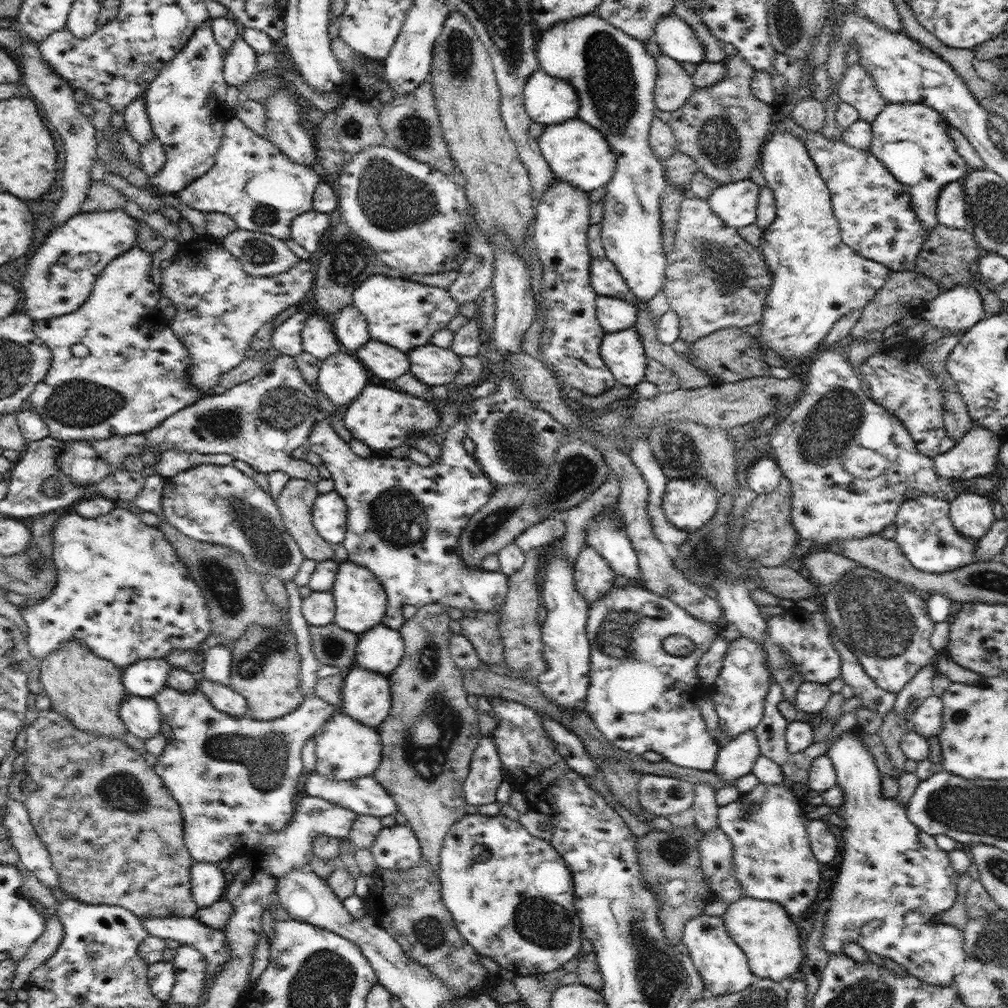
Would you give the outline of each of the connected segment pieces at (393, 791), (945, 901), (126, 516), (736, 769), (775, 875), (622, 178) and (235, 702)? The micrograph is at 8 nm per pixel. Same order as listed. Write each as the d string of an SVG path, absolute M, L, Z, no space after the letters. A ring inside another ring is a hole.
M440 603L426 605L408 621L404 621L399 633L405 642L405 653L401 663L391 672L390 714L380 726L382 758L373 777L386 789L397 808L407 819L408 825L416 834L421 854L428 860L432 872L440 874L440 856L444 838L450 828L466 813L464 781L469 775L469 764L479 740L478 712L467 701L467 693L462 682L461 670L455 665L449 653L451 631L448 627L450 614L448 608Z
M857 724L849 731L838 733L838 737L830 741L827 752L837 774L837 785L844 794L844 804L838 814L844 819L846 828L843 828L842 864L831 893L830 908L825 914L824 951L828 954L842 953L844 945L852 941L861 945L866 953L898 962L908 975L915 976L917 980L932 986L954 985L957 970L966 960L964 932L942 922L940 914L954 906L960 875L952 867L949 854L937 846L935 837L918 830L910 822L907 804L881 796L882 774L861 740L863 732Z
M115 507L114 510L94 518L86 518L78 513L63 513L58 519L53 530L53 558L57 568L57 583L55 589L50 593L48 599L41 601L32 607L20 606L20 614L28 626L28 648L33 658L38 661L51 652L58 650L61 644L77 638L79 642L85 644L96 656L105 658L114 663L121 672L126 670L131 664L139 660L148 660L149 658L166 658L174 649L176 650L196 650L202 642L211 635L210 611L206 606L206 598L202 596L201 588L190 576L186 565L178 558L174 547L164 536L164 533L156 526L144 524L139 515L134 514L127 509Z
M753 730L727 742L719 748L713 772L725 782L733 785L740 776L751 772L761 750Z
M759 783L736 801L718 808L718 827L732 841L732 864L743 896L779 902L791 918L809 910L822 876L821 865L811 850L806 830L809 821L804 814L792 788L783 783Z
M596 10L584 16L563 20L537 35L535 51L541 69L554 78L565 80L575 88L580 103L578 118L602 132L610 150L616 155L616 168L605 186L606 194L602 200L604 212L601 221L601 241L606 258L614 263L630 290L638 300L649 301L662 290L666 278L667 254L663 249L662 240L661 199L670 185L666 182L663 160L649 145L650 123L658 109L654 102L657 62L641 40L606 22Z
M200 674L198 679L199 689L210 699L214 708L231 717L248 715L247 700L228 684L220 684L206 679L203 674Z

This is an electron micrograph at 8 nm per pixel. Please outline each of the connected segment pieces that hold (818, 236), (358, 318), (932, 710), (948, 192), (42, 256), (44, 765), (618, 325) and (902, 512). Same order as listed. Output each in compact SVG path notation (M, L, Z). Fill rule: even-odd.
M774 129L762 147L760 169L765 176L766 186L774 193L777 210L773 223L763 230L759 248L773 282L764 303L760 338L766 349L786 359L788 364L808 362L818 352L820 343L826 339L838 319L853 310L863 309L873 300L877 290L886 284L892 270L877 260L860 256L844 244L826 181L802 141L791 130Z
M353 304L345 306L340 312L328 316L339 345L348 353L356 354L362 345L368 343L370 334L367 321Z
M927 697L911 715L914 730L926 740L930 736L938 736L943 729L943 710L944 702L941 697Z
M961 180L949 182L940 193L937 204L937 219L950 228L969 229L967 198Z
M123 208L79 213L58 228L51 229L48 238L29 259L24 277L20 278L20 282L15 282L21 292L23 312L34 321L40 321L78 310L90 296L98 275L102 274L106 265L136 246L138 231L139 222L130 217Z
M54 709L40 710L36 720L25 726L26 763L23 770L36 784L36 790L28 794L23 802L28 812L34 831L38 834L42 843L46 845L46 851L52 861L52 867L56 869L60 877L59 887L67 897L76 899L86 904L107 904L124 907L142 918L168 918L168 917L194 917L199 906L191 897L190 867L194 860L184 841L184 820L178 801L172 797L171 792L164 786L164 781L156 774L154 768L148 765L143 755L134 751L125 740L112 738L111 736L94 736L85 730L76 728L63 714Z
M597 295L596 318L605 333L618 332L635 326L637 307L627 300Z
M923 494L901 504L895 518L896 536L893 538L912 563L914 568L924 572L950 572L966 566L975 560L979 540L964 538L952 524L949 517L949 500Z

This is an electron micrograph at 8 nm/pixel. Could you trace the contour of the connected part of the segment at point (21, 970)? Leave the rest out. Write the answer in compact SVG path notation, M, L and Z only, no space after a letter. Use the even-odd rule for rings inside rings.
M46 913L44 933L36 940L23 959L15 963L16 972L11 982L11 988L24 988L30 975L42 966L51 956L54 956L64 938L64 928L60 919L51 913Z

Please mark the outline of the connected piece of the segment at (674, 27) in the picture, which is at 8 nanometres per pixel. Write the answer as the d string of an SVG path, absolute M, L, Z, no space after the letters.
M676 10L669 12L656 25L654 40L664 55L678 62L696 65L705 60L705 48L691 25Z

